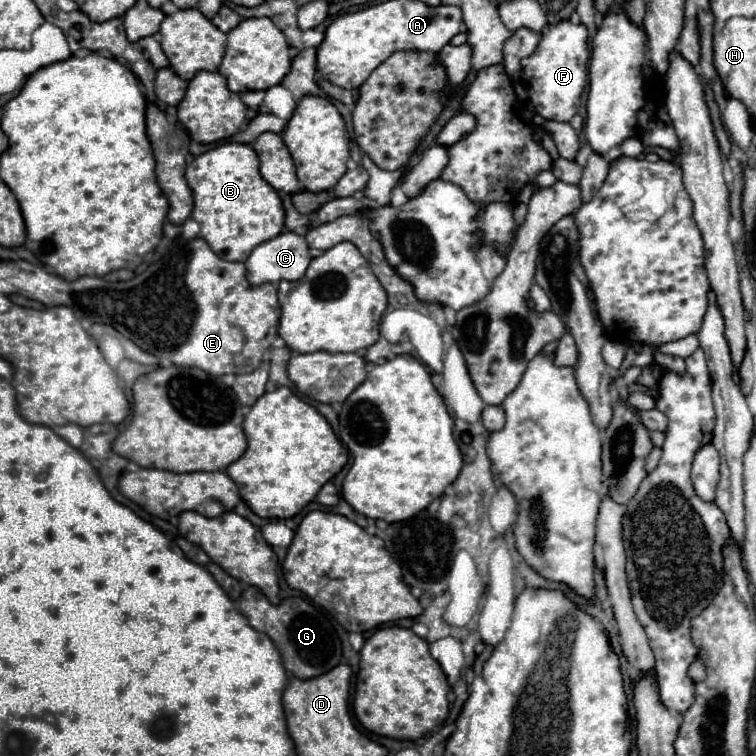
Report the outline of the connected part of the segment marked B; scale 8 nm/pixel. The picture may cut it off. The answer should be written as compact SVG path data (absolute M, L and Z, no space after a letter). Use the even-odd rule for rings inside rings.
M223 143L194 157L186 167L186 181L194 191L192 219L200 223L200 237L226 261L246 261L258 243L274 239L284 229L282 201L262 179L252 145Z

